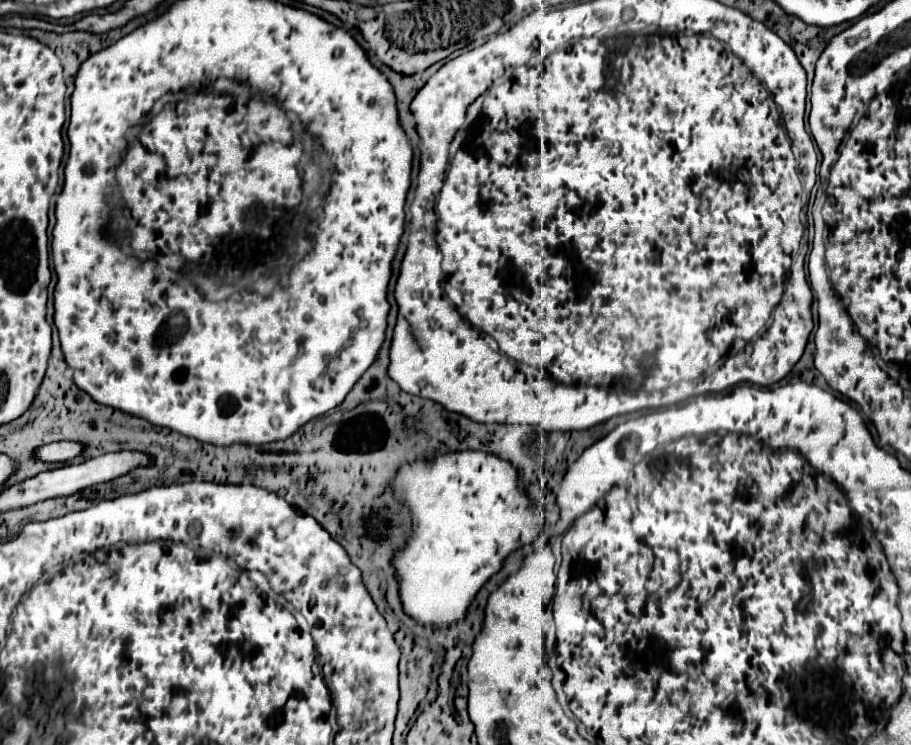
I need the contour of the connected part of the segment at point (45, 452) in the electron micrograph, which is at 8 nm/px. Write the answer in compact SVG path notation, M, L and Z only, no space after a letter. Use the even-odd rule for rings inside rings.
M59 441L59 443L51 443L51 445L43 445L37 449L37 457L41 461L69 461L73 457L77 457L81 451L85 449L85 445L77 443L77 441Z

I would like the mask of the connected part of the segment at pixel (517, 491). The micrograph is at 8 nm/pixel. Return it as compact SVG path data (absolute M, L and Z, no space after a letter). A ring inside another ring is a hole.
M483 451L445 453L429 461L415 461L413 465L401 467L391 485L395 497L405 501L415 517L411 541L393 557L401 603L407 615L435 627L447 627L459 621L465 617L467 607L483 583L501 569L505 557L517 547L535 541L543 529L543 513L539 513L533 507L533 499L523 493L519 477L519 471L509 461Z

